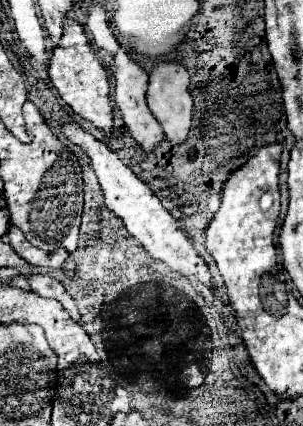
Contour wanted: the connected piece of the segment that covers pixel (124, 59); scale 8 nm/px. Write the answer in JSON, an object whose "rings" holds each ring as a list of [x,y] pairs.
{"rings":[[[123,46],[117,48],[117,52],[115,52],[115,56],[113,56],[113,66],[115,66],[115,70],[113,70],[113,76],[115,76],[115,88],[113,88],[115,104],[117,104],[119,110],[123,112],[125,126],[129,128],[129,132],[133,134],[133,138],[143,146],[143,150],[149,152],[149,150],[153,150],[165,136],[163,136],[161,132],[153,134],[153,122],[155,122],[155,118],[153,118],[153,114],[149,112],[147,102],[145,102],[147,72],[145,72],[139,64],[135,64],[135,62],[129,58],[129,54],[127,54],[127,50],[125,50]]]}

